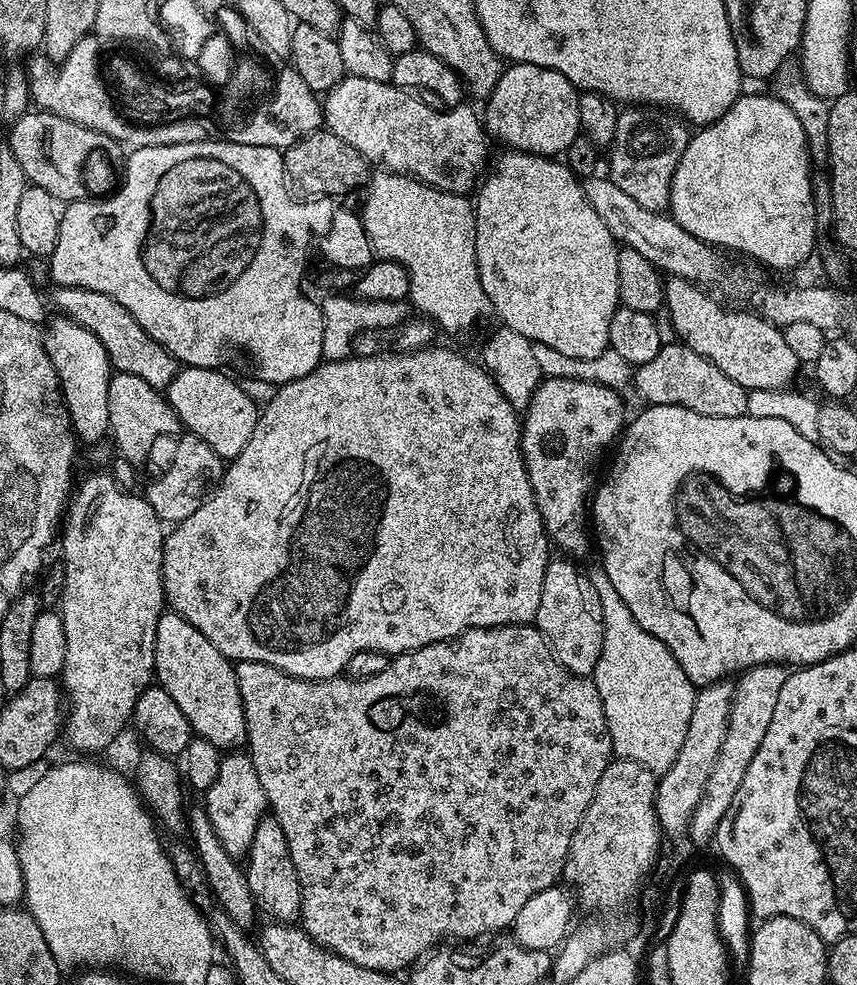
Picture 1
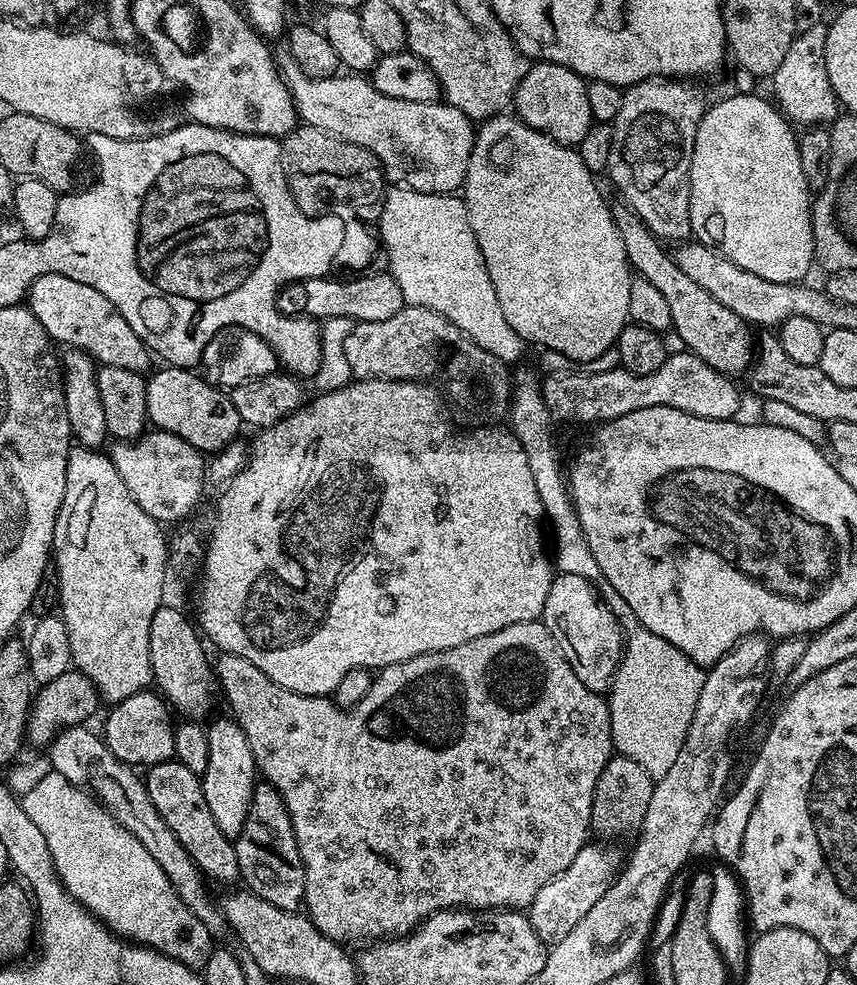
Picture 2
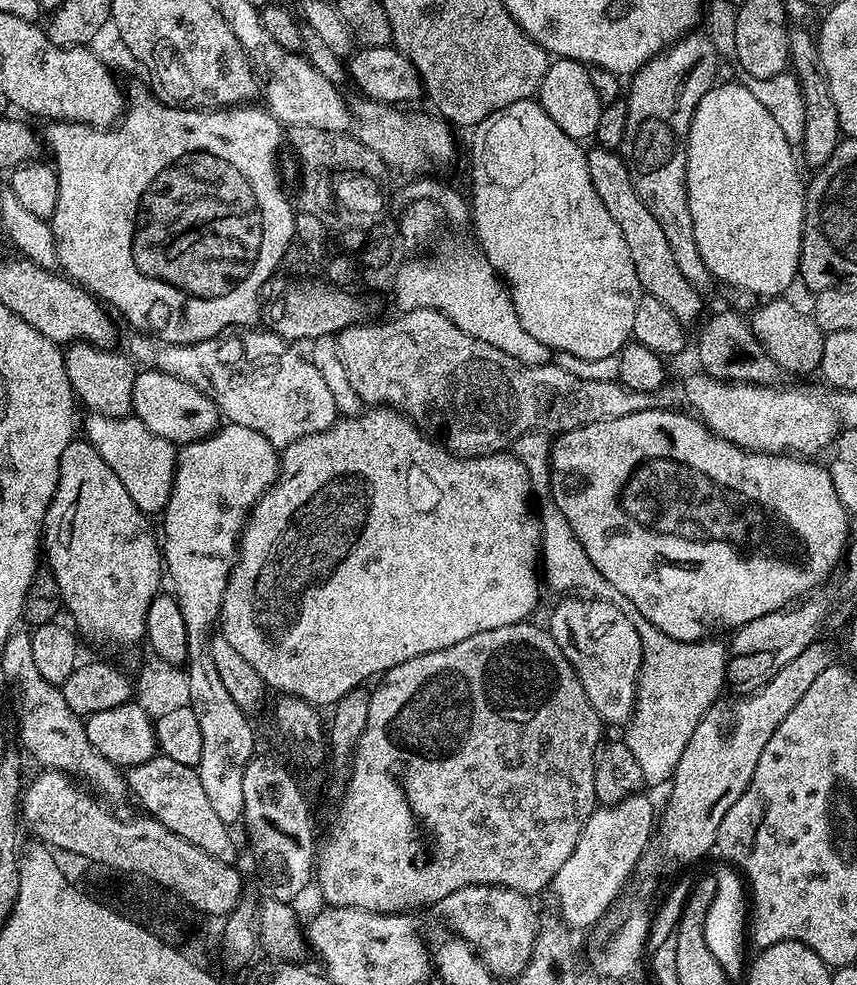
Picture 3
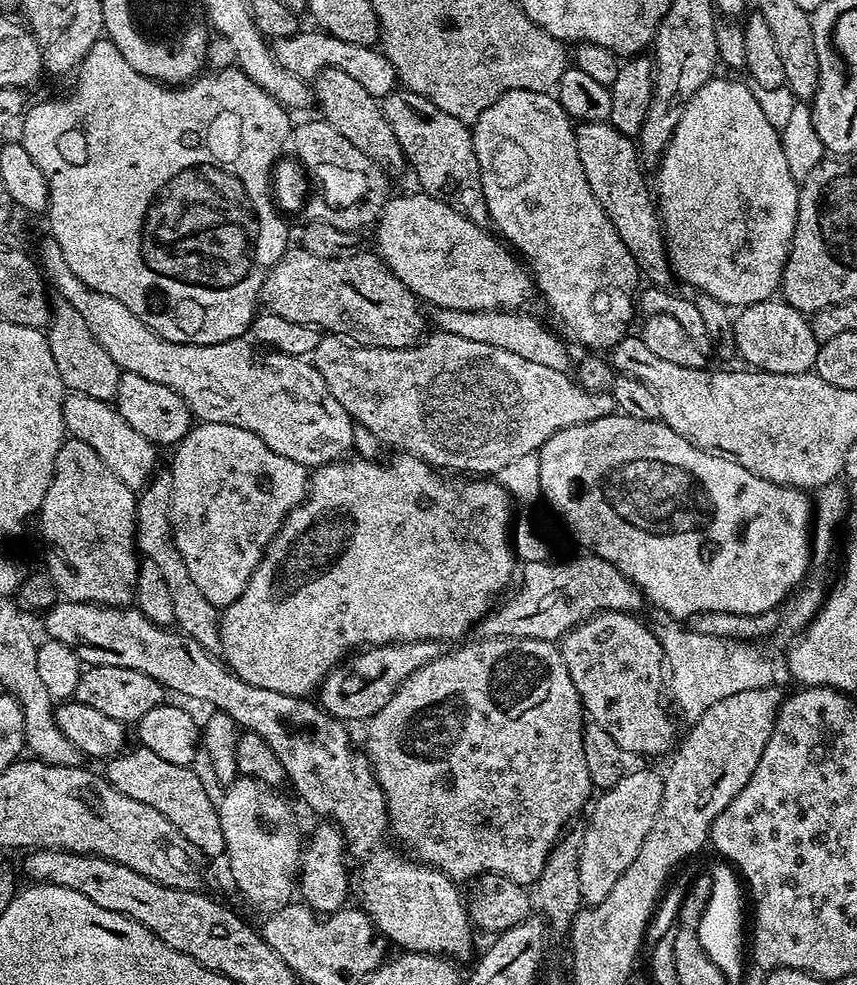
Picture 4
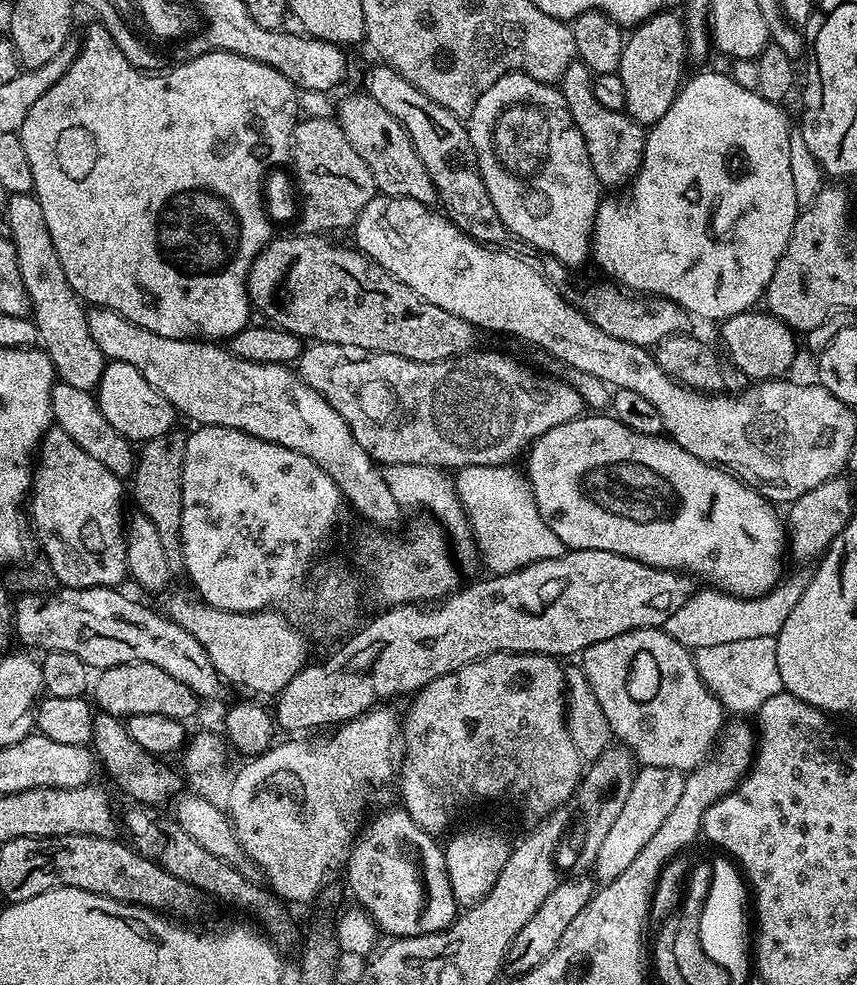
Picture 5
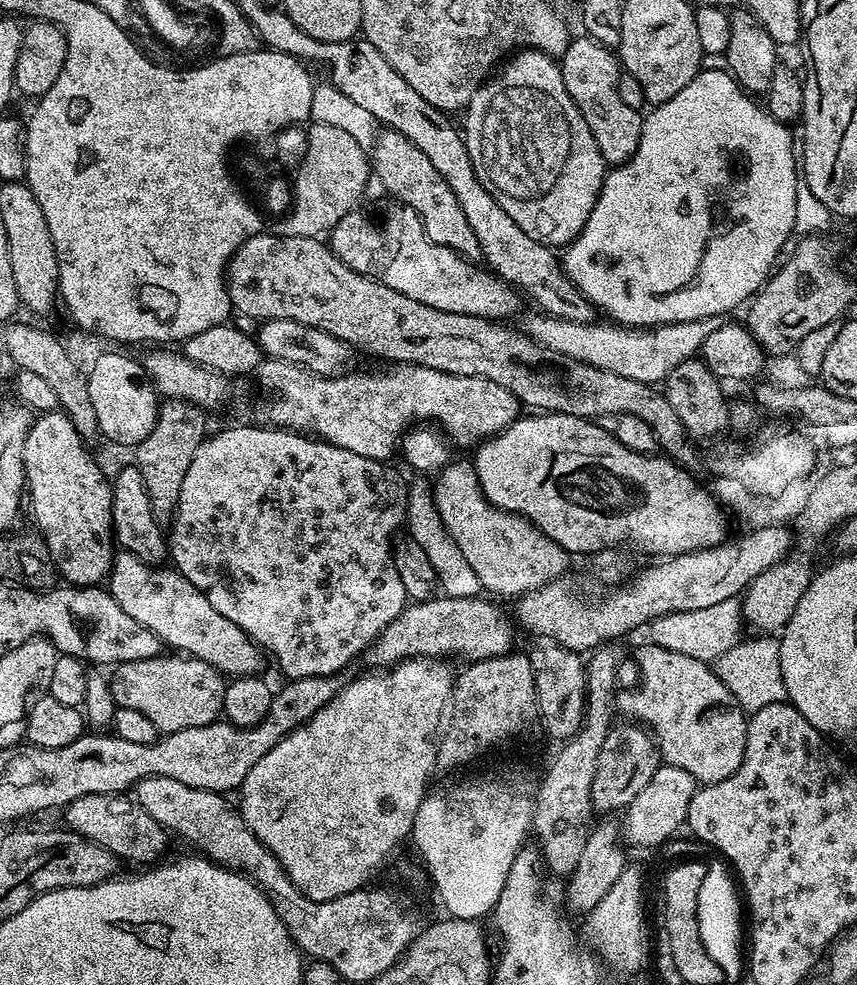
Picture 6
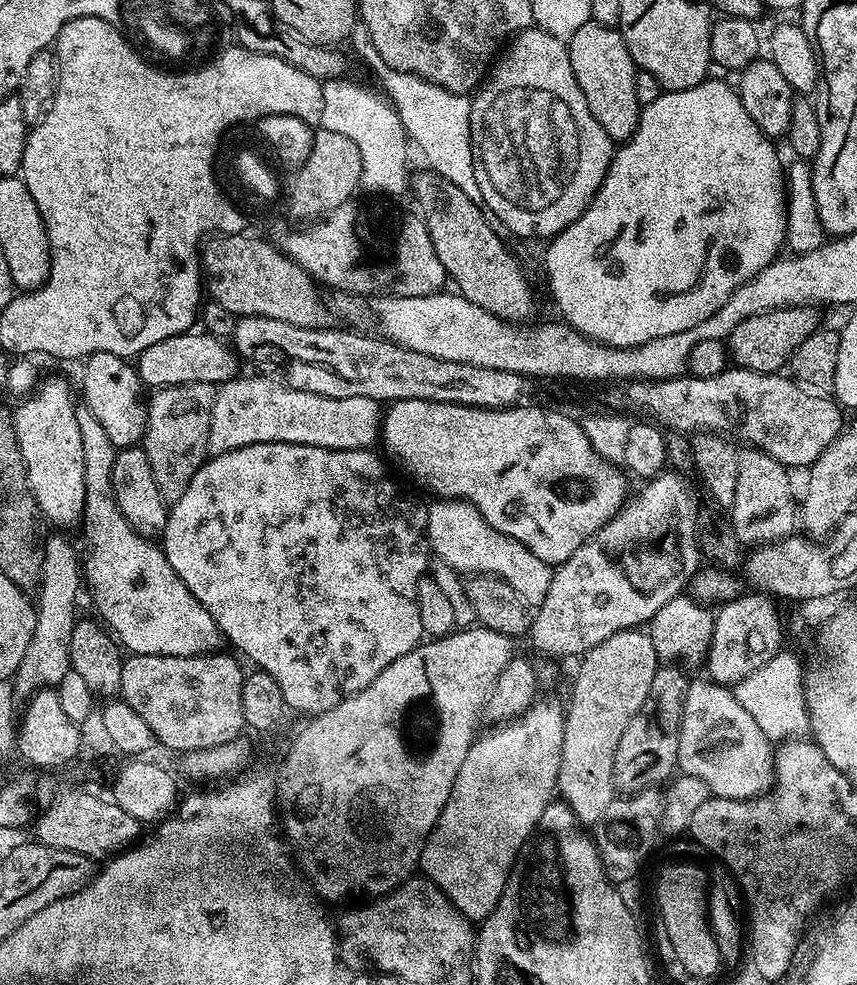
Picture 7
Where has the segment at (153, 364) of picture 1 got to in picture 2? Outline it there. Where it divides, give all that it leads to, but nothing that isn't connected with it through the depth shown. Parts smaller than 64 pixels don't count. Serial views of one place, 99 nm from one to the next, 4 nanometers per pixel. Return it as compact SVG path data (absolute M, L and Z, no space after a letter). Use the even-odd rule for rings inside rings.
M47 272L30 286L26 306L34 318L42 322L46 334L53 342L57 345L68 344L64 346L87 352L97 365L122 366L122 370L134 370L141 374L153 367L153 353L142 342L142 338L130 330L130 322L118 314L110 298L98 294L98 290L94 290L94 286L86 286L86 282L74 282L74 278L66 278L66 274Z

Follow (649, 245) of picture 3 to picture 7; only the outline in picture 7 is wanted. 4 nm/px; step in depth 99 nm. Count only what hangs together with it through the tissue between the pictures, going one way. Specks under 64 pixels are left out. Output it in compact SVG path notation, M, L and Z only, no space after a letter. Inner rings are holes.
M590 19L566 43L570 67L574 70L574 78L578 78L578 86L582 86L582 94L586 94L590 114L598 118L598 126L606 130L613 142L629 140L636 132L642 105L635 93L638 69L630 50L626 50L619 27L611 28Z

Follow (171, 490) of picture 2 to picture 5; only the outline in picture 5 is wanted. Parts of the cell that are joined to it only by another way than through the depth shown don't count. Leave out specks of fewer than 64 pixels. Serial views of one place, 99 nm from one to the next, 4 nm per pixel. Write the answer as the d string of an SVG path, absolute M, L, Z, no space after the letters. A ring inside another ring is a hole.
M59 381L52 388L51 408L55 425L108 470L121 478L129 477L135 471L136 450L133 443L107 422L93 393Z

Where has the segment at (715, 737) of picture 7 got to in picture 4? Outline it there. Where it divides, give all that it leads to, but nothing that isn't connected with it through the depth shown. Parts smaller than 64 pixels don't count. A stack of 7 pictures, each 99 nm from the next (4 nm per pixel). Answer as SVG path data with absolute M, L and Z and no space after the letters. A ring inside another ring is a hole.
M599 612L568 631L558 647L566 662L566 670L570 670L570 682L574 682L574 690L578 690L587 719L602 726L602 730L606 730L606 734L610 734L626 754L632 755L633 752L636 756L667 757L677 747L678 736L676 740L676 724L664 716L664 704L660 701L660 691L666 688L664 647L651 627L636 619L640 618L631 612Z

